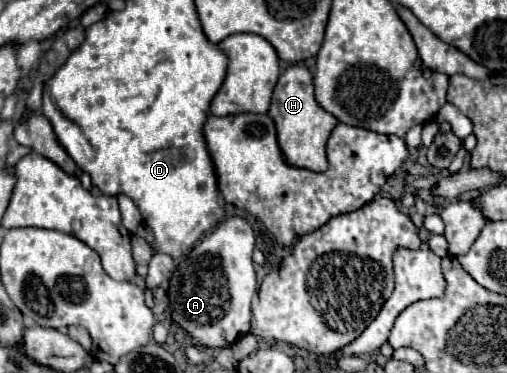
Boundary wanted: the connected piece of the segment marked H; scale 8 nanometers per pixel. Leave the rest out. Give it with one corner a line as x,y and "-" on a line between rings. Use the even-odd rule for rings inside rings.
288,66
288,72
284,70
280,74
278,84
274,86
272,92
272,104
268,116
274,120
280,152
290,166
306,168
312,172
324,172
328,168
326,140
332,128
338,124
338,120
332,114
328,114
324,108
320,108
320,104
316,102
312,74
308,72
306,66

